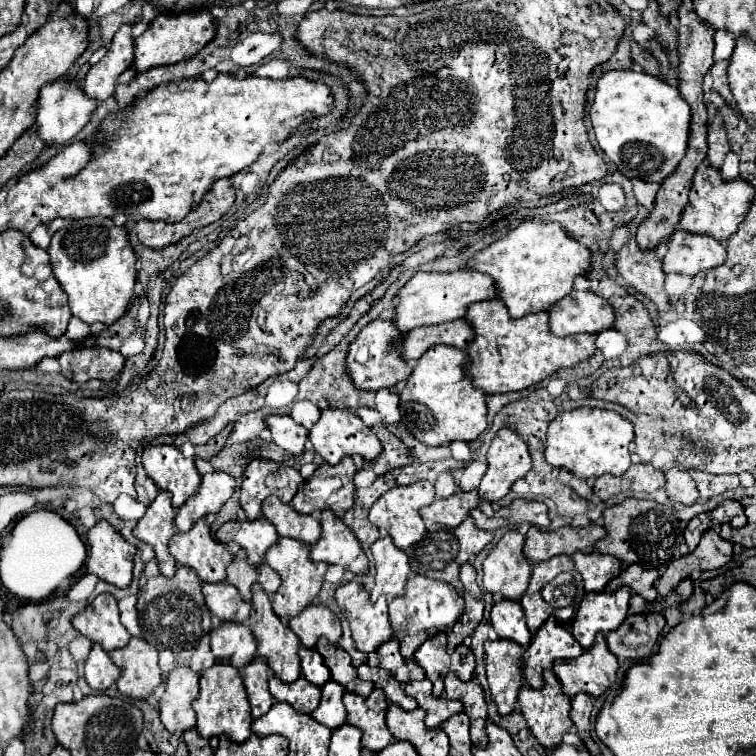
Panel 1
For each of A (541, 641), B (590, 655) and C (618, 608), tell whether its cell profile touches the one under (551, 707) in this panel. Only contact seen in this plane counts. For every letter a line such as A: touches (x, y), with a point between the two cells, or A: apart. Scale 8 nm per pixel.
A: touches (542, 679)
B: touches (560, 683)
C: apart

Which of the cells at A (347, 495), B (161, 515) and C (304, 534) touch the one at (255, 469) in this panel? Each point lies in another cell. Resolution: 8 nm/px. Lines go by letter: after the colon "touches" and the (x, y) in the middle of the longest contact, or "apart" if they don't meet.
A: touches (296, 492)
B: apart
C: touches (275, 496)

